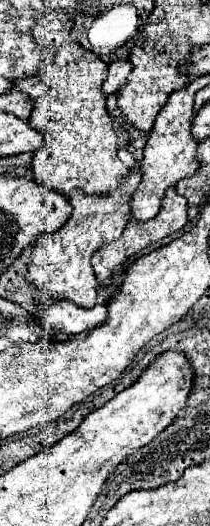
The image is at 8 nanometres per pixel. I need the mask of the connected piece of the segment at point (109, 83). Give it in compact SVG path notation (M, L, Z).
M114 61L114 63L110 63L108 65L108 77L102 83L102 91L106 95L120 91L126 85L126 79L128 79L130 71L132 71L132 65L128 61Z

